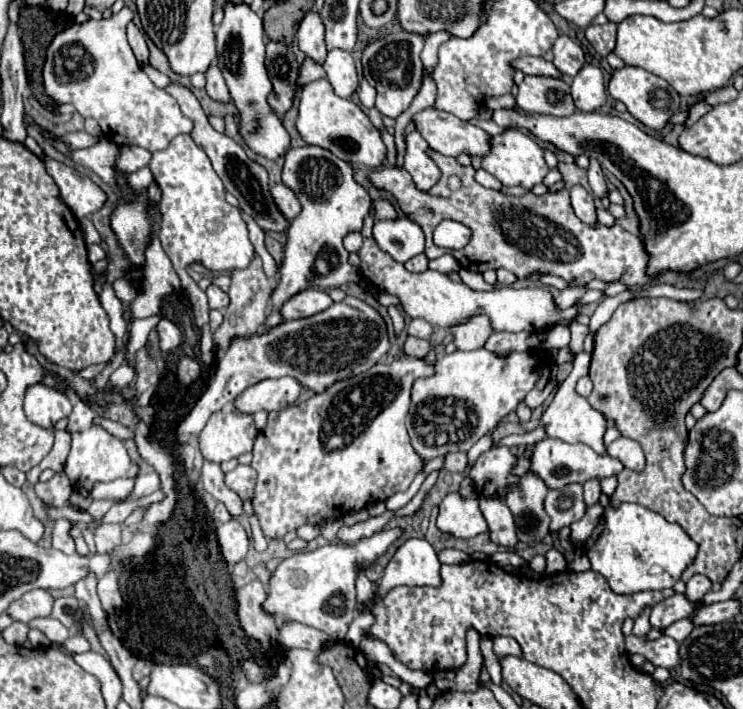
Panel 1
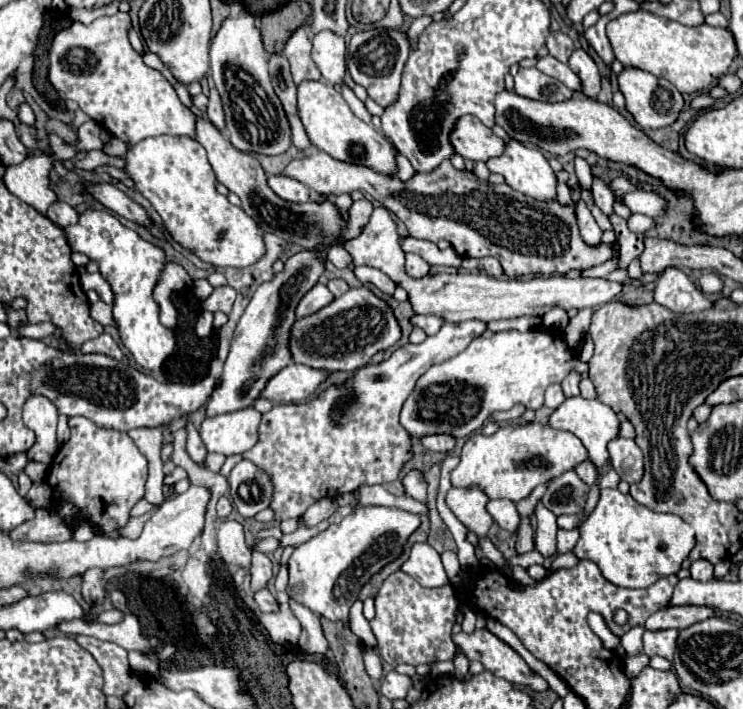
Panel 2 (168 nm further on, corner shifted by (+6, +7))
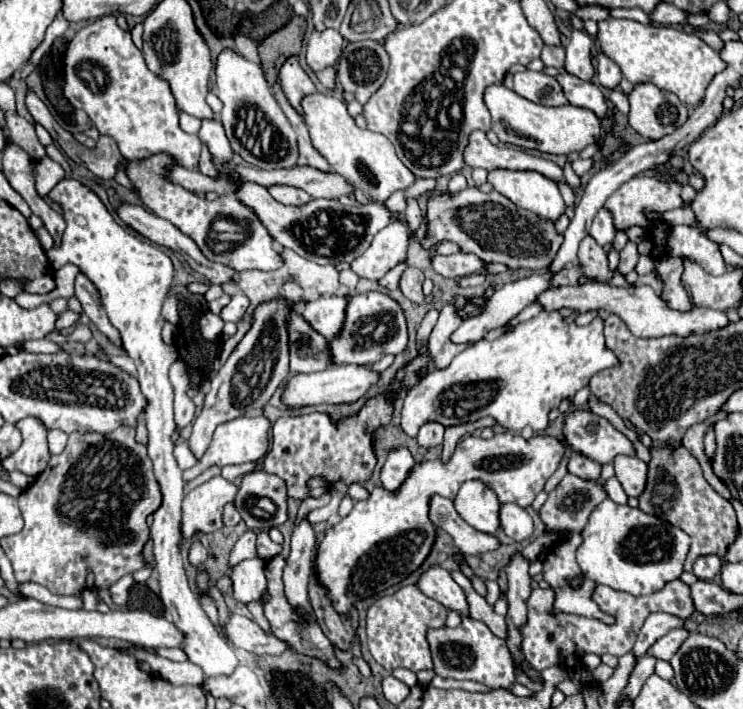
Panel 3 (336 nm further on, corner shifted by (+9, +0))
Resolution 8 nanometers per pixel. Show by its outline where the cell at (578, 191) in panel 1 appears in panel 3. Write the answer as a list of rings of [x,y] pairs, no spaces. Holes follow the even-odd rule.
[[[588,234],[578,248],[578,260],[582,264],[582,270],[588,278],[594,278],[598,282],[608,282],[612,272],[608,270],[608,260],[606,260],[606,252],[602,250],[602,246]]]

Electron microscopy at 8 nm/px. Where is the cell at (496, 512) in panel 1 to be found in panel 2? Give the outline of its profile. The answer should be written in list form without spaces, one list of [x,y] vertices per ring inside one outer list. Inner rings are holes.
[[[495,499],[495,501],[489,501],[487,505],[487,511],[493,515],[493,519],[507,531],[515,533],[519,529],[519,523],[521,523],[521,515],[515,507],[513,501],[509,499]]]

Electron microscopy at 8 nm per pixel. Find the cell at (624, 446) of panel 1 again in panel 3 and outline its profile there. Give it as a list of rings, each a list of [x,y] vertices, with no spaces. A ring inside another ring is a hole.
[[[616,456],[614,470],[624,492],[628,496],[640,496],[646,484],[646,462],[636,456]]]

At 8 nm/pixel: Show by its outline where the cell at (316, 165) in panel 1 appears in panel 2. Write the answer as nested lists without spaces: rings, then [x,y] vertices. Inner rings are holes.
[[[327,247],[319,251],[301,251],[285,263],[283,273],[257,287],[251,303],[237,323],[231,351],[225,359],[225,369],[217,381],[217,387],[205,403],[207,417],[251,407],[259,399],[261,389],[265,389],[269,377],[275,377],[281,369],[293,363],[289,353],[289,329],[295,323],[295,307],[297,301],[301,301],[301,297],[319,281],[325,269],[325,255]]]

